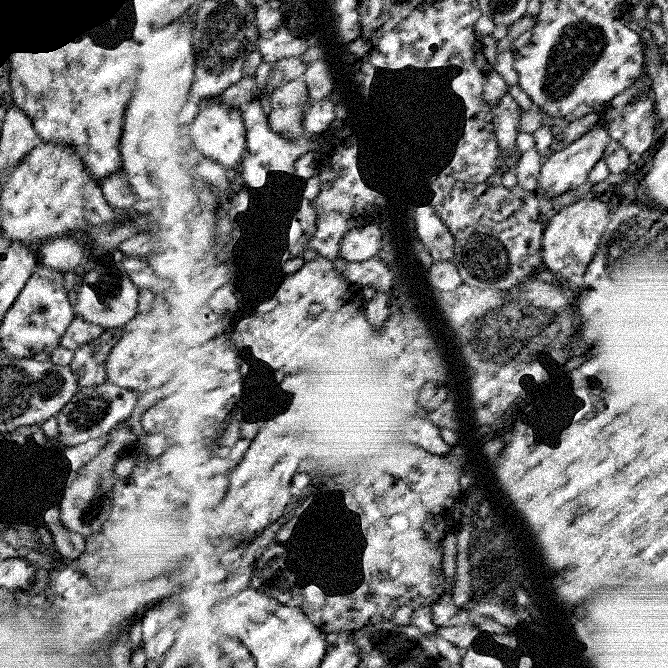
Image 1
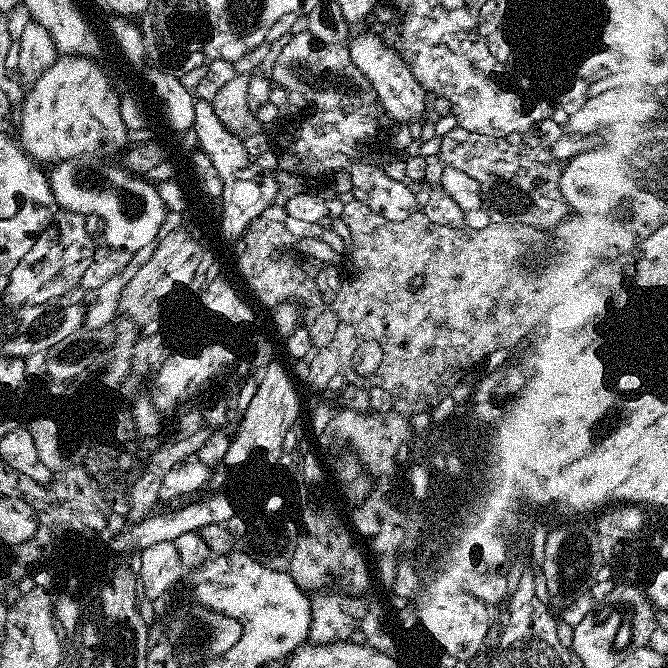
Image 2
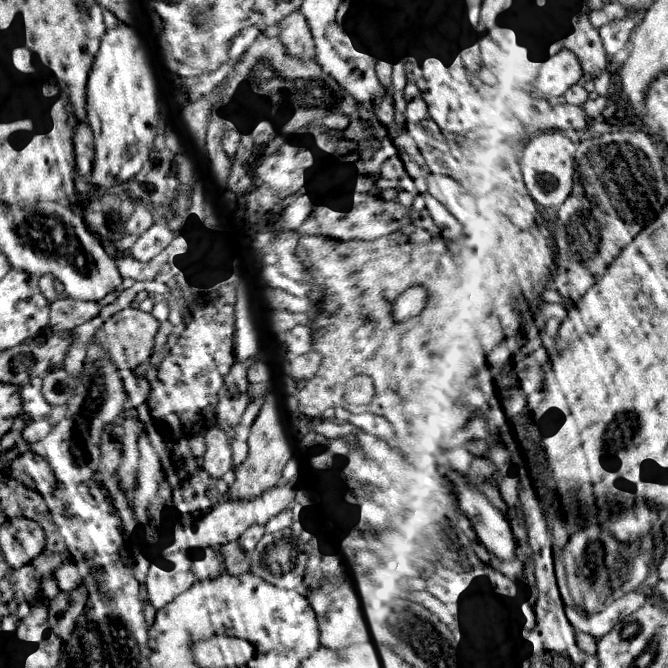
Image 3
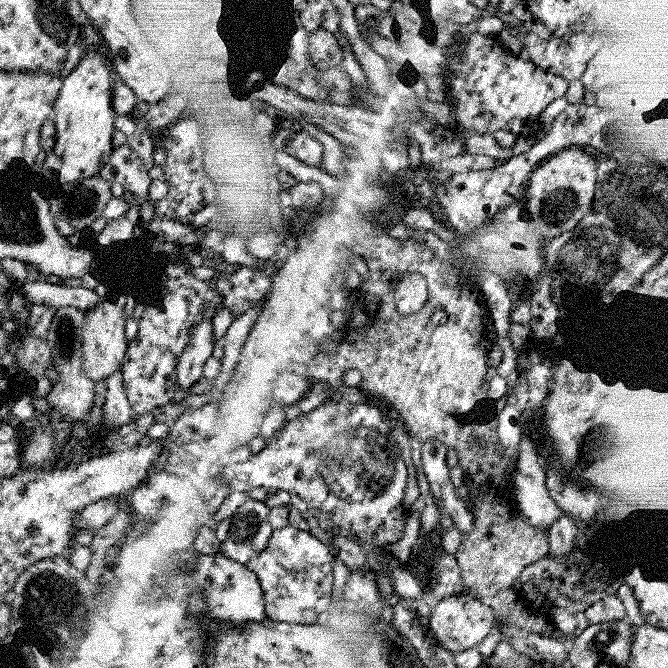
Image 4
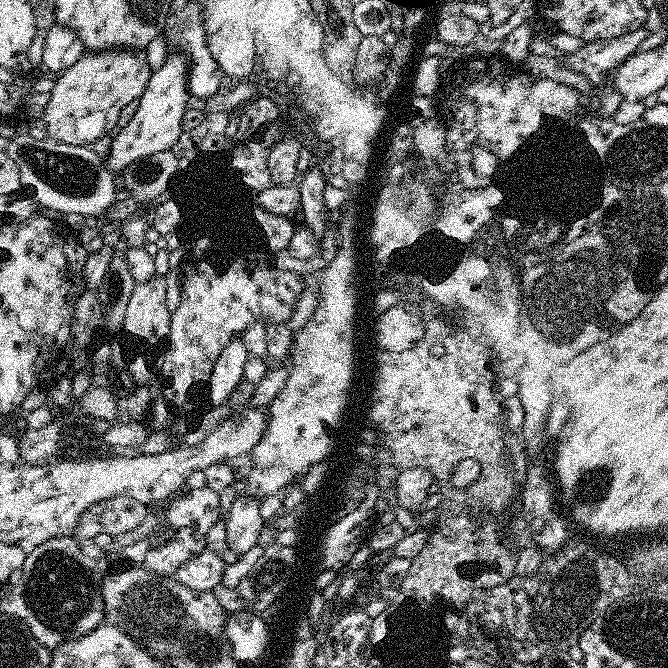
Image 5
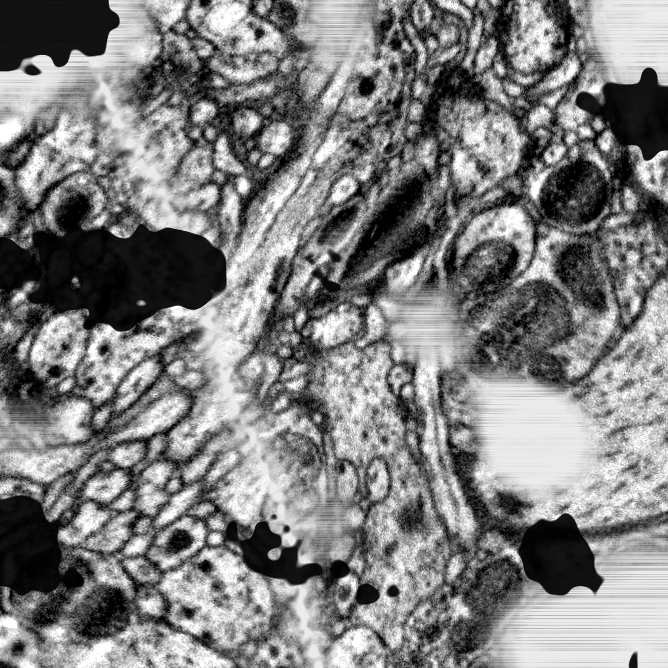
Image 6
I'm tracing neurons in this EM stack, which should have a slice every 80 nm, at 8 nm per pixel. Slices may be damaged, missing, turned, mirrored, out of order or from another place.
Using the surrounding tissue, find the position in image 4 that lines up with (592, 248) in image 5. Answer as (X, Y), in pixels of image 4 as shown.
(602, 220)

